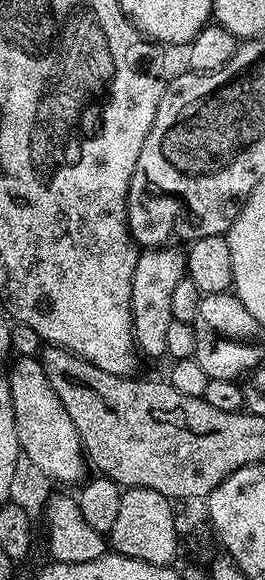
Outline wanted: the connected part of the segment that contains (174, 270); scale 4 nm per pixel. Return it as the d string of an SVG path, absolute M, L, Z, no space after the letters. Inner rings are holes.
M148 248L136 259L134 280L132 281L132 321L134 337L141 355L148 358L164 358L168 353L166 348L166 331L172 321L170 304L174 297L174 288L178 280L188 273L188 259L185 251L173 248Z

